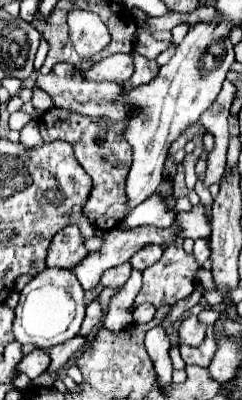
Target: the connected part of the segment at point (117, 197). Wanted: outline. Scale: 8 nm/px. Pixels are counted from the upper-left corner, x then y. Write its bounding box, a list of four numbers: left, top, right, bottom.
[38,108,132,232]

